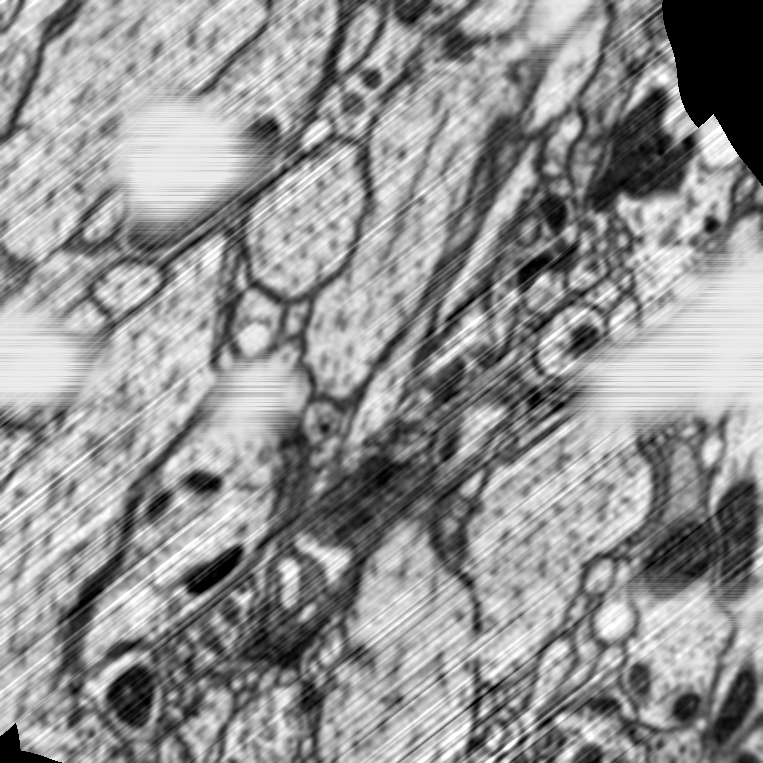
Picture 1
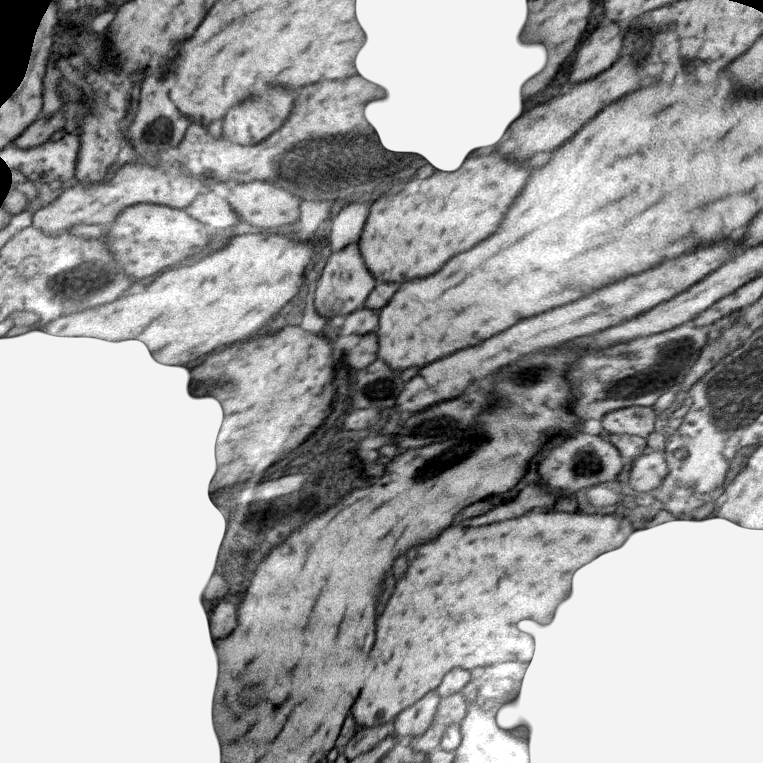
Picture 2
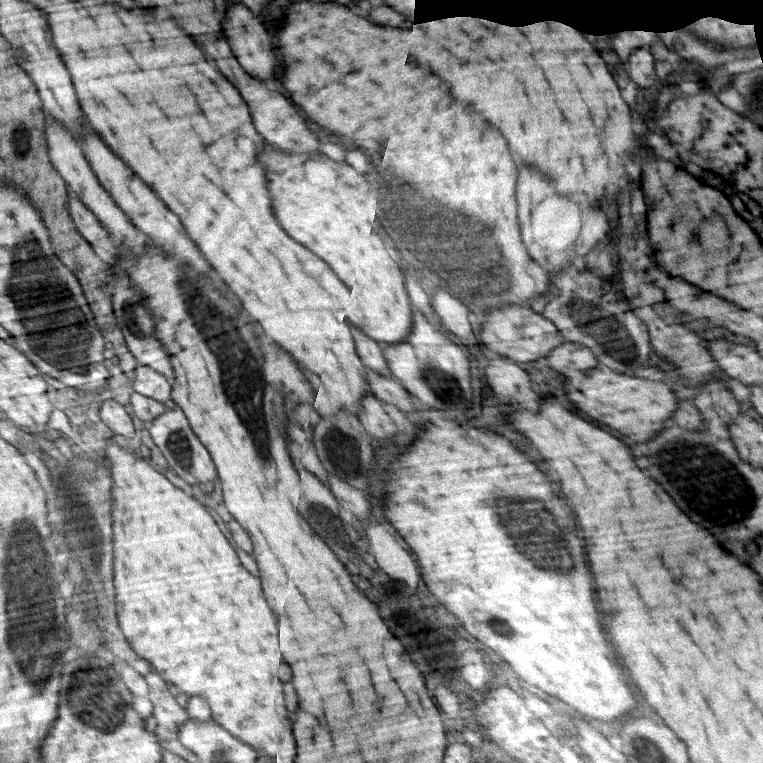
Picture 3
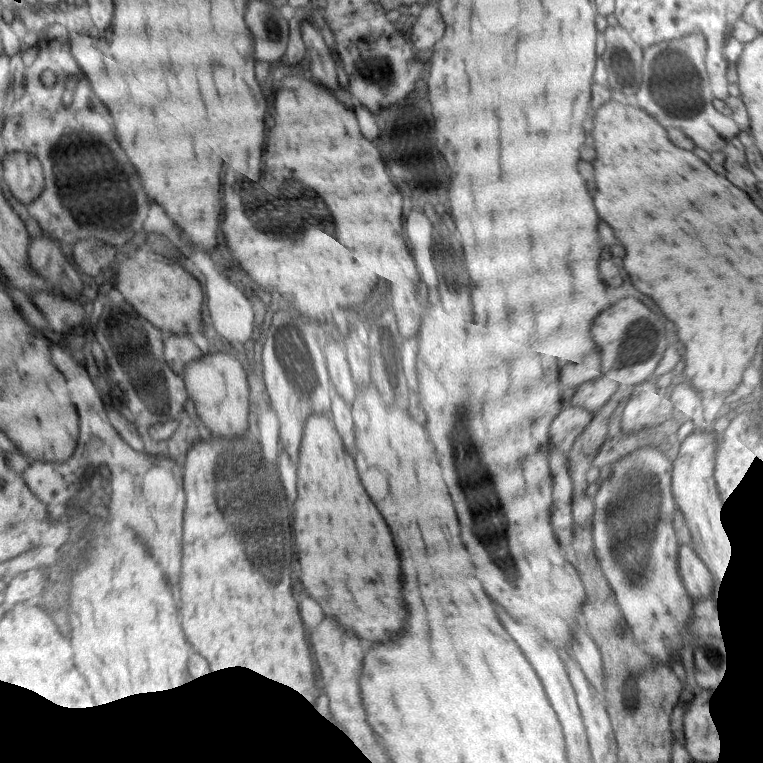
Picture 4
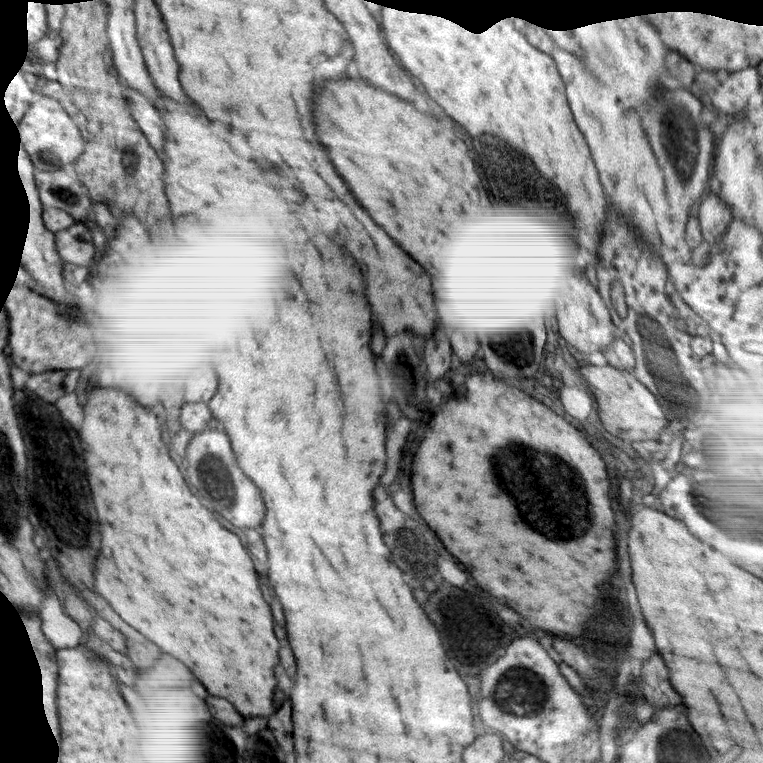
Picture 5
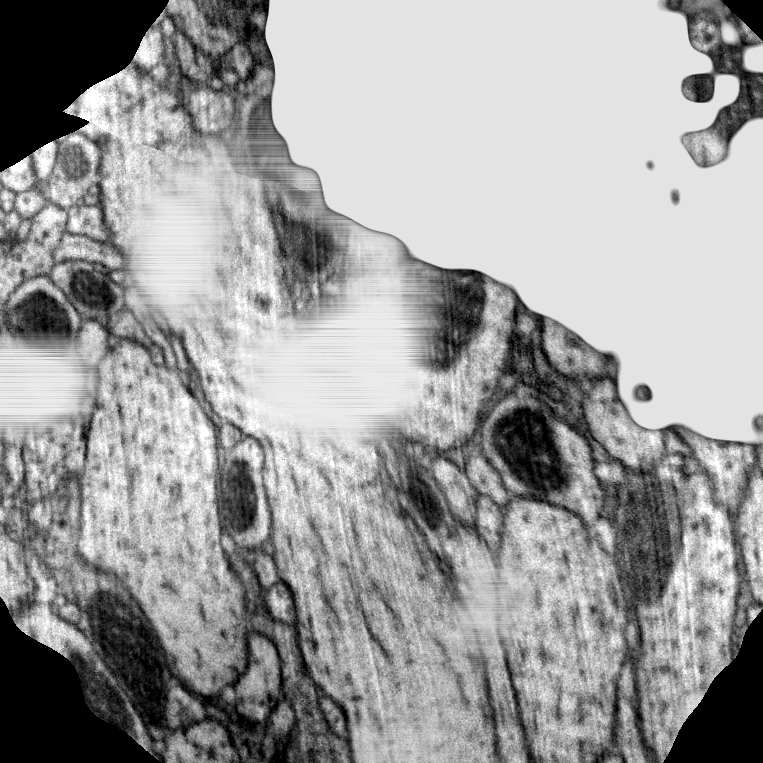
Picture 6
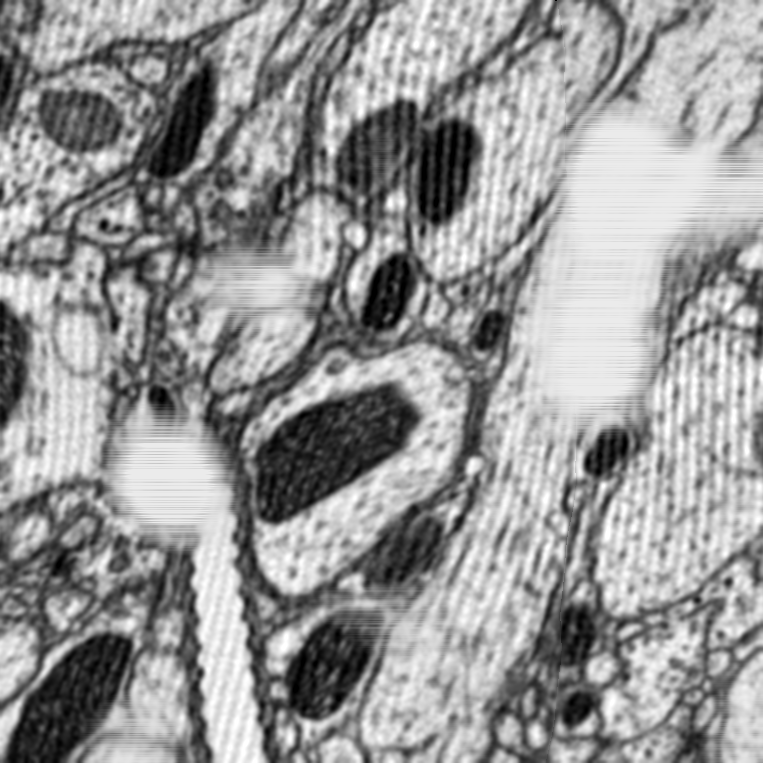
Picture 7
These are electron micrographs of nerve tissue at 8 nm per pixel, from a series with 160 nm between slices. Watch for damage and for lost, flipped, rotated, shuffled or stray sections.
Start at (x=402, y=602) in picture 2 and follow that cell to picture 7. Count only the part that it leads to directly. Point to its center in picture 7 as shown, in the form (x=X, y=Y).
(x=702, y=486)

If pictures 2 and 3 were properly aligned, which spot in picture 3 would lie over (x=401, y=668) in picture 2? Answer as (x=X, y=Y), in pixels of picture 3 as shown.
(x=259, y=714)

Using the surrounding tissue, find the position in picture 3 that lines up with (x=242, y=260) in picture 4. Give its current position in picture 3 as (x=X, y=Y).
(x=520, y=435)

